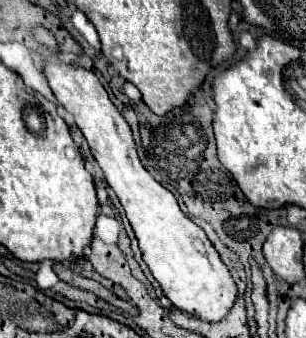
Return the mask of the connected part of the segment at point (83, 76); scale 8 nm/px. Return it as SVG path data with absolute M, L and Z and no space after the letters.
M32 25L30 35L44 47L46 81L58 103L74 117L74 123L88 141L90 153L104 171L106 183L120 199L124 213L136 233L142 257L156 281L162 285L166 297L174 307L192 313L206 321L220 321L236 299L236 285L228 267L220 261L218 251L208 241L206 233L190 221L178 207L176 197L162 187L140 163L130 125L110 101L104 85L94 71L80 65L62 63L56 37L42 25Z

